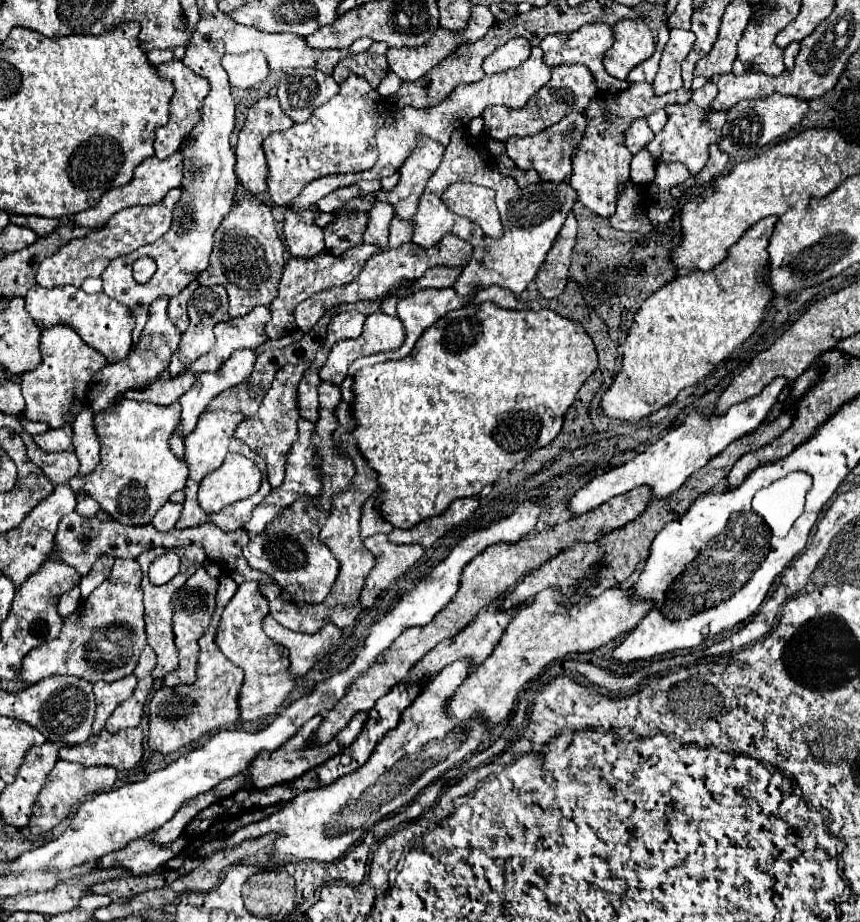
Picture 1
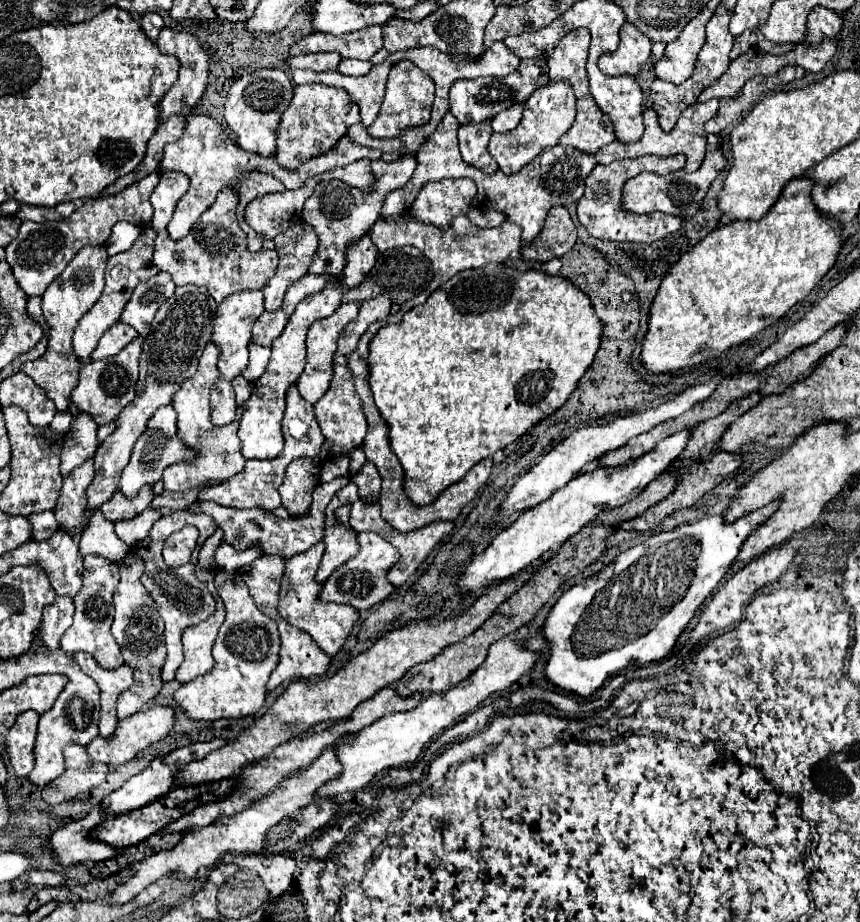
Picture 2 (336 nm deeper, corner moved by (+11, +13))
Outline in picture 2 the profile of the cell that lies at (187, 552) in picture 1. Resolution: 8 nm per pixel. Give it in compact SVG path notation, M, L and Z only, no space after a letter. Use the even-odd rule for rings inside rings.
M172 512L168 516L162 516L150 530L150 534L136 544L134 548L134 554L144 562L144 574L140 578L142 586L148 590L148 594L152 596L152 600L156 602L156 608L160 612L160 616L164 618L166 622L166 630L164 630L164 636L166 636L166 648L168 648L168 656L166 656L166 662L162 666L162 680L164 682L170 682L174 680L174 672L178 670L178 666L182 664L184 656L182 656L182 642L180 642L180 636L182 636L182 630L188 628L188 626L194 626L202 620L206 620L212 612L214 612L214 598L212 594L208 592L208 588L204 588L204 584L194 576L194 564L196 564L196 556L192 556L192 560L184 566L178 566L178 568L170 568L164 564L162 560L162 554L160 554L160 534L172 534L184 526L198 526L200 528L200 538L198 538L198 546L196 546L196 556L198 556L198 550L200 546L204 544L204 540L216 530L216 524L210 516L204 516L204 514L190 514L190 512Z

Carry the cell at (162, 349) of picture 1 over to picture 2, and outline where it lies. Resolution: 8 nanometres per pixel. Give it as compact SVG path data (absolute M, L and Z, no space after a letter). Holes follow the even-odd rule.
M136 336L120 354L108 358L108 360L98 360L90 362L80 370L80 380L78 386L72 390L72 402L80 412L88 412L94 416L98 424L106 424L114 420L120 410L130 404L136 396L136 382L138 382L138 358L144 346L144 338Z

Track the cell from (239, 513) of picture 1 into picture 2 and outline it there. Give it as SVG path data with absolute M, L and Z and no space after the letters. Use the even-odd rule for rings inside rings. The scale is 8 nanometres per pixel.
M208 342L208 348L204 348L202 356L200 356L200 364L196 374L186 380L180 390L174 394L174 410L178 414L178 436L192 446L198 452L206 452L202 456L198 456L194 462L188 464L172 464L164 470L164 490L168 492L184 492L184 490L192 490L192 488L204 488L210 484L210 480L220 480L226 482L228 478L232 478L234 474L244 470L246 458L242 456L242 448L240 448L240 440L236 436L236 430L239 428L239 419L242 417L242 406L244 402L250 398L252 388L250 382L246 382L242 376L232 380L234 392L236 392L237 411L236 417L232 424L228 426L214 426L210 420L210 388L218 382L220 372L216 368L216 360L218 360L218 348Z

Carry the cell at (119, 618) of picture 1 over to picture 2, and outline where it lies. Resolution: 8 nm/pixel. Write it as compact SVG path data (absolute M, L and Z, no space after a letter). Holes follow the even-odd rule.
M88 554L84 556L84 572L82 572L82 588L74 596L76 602L76 614L74 614L74 624L66 630L66 634L60 640L60 648L66 654L76 654L76 652L88 652L92 654L102 668L118 668L124 664L122 654L118 644L114 642L110 634L110 626L114 620L114 602L112 594L118 586L118 564L112 564L110 560L104 560L102 556Z

